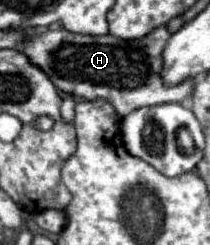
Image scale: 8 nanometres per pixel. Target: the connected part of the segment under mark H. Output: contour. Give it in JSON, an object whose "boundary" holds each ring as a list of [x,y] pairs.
{"boundary":[[[166,26],[156,28],[142,40],[120,40],[110,34],[106,36],[82,36],[62,28],[42,30],[22,40],[22,52],[38,66],[54,86],[68,94],[84,100],[106,100],[114,106],[118,116],[126,116],[138,106],[156,106],[166,102],[182,102],[192,92],[192,80],[184,80],[178,86],[164,86],[160,78],[162,50],[168,42],[170,32]]]}

